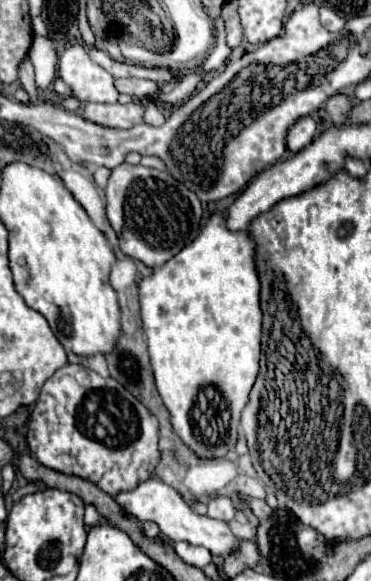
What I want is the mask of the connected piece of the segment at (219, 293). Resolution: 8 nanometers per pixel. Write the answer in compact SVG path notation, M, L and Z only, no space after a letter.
M212 214L206 226L200 230L198 238L184 246L174 258L170 258L164 266L154 268L154 272L140 282L140 308L142 308L142 324L144 324L144 334L148 340L148 352L150 352L150 362L154 368L154 378L156 378L156 388L164 400L164 406L172 414L172 426L174 432L202 458L218 458L224 456L236 442L238 438L238 422L240 422L240 412L248 402L250 388L256 380L258 374L258 360L260 360L260 336L262 336L262 308L260 308L260 282L258 282L258 272L254 266L254 240L250 238L248 232L230 232L226 228L226 216L224 214Z

